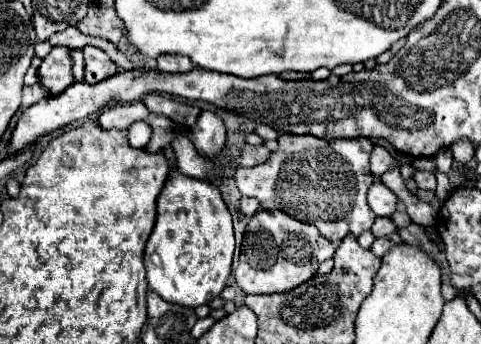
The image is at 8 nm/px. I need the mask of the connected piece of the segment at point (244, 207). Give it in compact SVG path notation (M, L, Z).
M242 197L240 199L240 211L246 215L246 217L252 217L256 211L260 209L258 201L254 197Z

